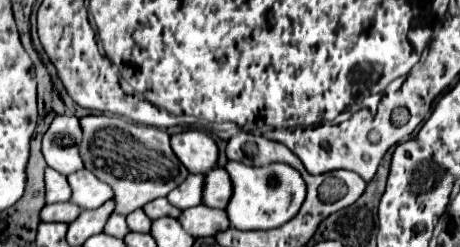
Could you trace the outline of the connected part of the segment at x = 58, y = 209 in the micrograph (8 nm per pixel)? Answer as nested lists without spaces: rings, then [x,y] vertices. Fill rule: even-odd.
[[[58,202],[58,204],[48,204],[42,210],[42,222],[74,222],[74,218],[78,218],[78,214],[82,212],[80,206],[76,206],[74,202]]]

